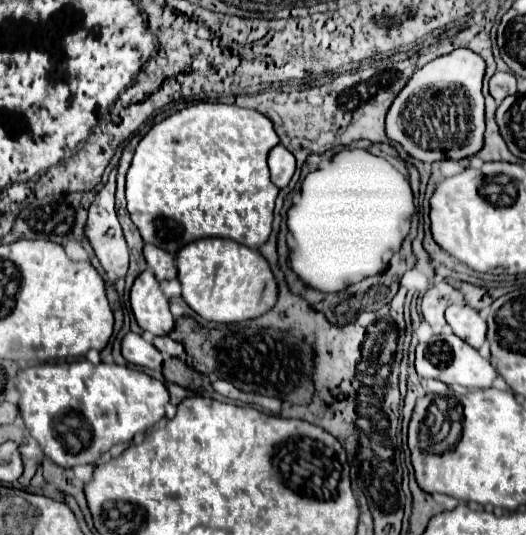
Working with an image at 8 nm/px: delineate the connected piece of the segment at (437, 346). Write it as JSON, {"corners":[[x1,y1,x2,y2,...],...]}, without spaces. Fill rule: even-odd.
{"corners":[[438,334,432,338,430,344,418,344,416,372,424,378,436,378,446,382,448,386,464,386,464,388,490,388,494,378,498,376,490,360,482,358,478,350,474,350,468,342,464,342,456,334]]}

